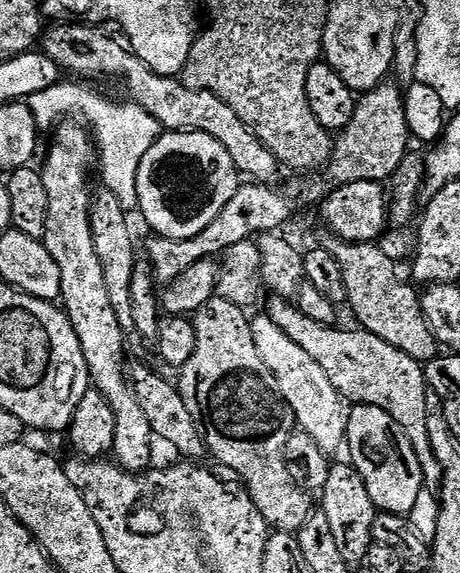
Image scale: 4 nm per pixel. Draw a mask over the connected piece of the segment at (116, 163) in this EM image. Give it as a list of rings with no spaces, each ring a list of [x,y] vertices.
[[[61,80],[42,92],[36,92],[26,100],[38,130],[51,131],[63,118],[78,115],[88,127],[97,145],[98,166],[100,173],[102,172],[103,187],[114,192],[119,204],[129,214],[137,211],[140,205],[137,192],[138,168],[141,167],[142,157],[146,156],[162,133],[160,123],[136,103],[114,102],[96,92],[91,92],[82,86],[83,83],[68,81],[70,82]]]

